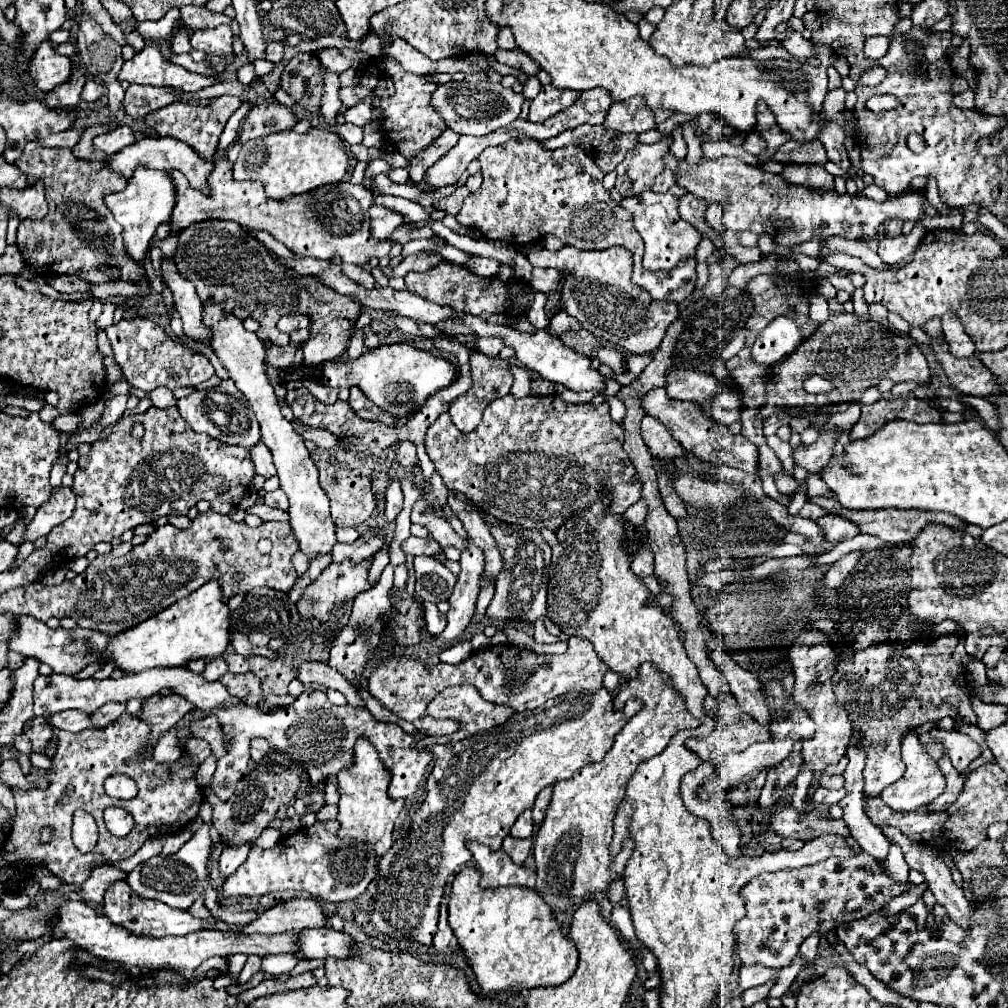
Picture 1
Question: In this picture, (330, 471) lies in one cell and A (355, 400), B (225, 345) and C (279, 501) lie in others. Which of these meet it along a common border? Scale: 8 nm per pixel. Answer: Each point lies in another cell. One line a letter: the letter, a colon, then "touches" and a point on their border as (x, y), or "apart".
A: touches (351, 406)
B: touches (323, 489)
C: apart

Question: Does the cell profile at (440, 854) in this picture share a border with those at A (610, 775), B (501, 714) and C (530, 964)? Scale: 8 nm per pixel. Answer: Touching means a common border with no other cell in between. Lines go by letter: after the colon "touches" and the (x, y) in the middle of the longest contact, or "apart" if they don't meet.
A: touches (614, 737)
B: touches (473, 734)
C: touches (452, 877)

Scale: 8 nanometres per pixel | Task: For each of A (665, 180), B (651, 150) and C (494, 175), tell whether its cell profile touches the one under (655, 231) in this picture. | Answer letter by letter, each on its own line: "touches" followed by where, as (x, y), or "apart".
A: touches (658, 192)
B: touches (636, 193)
C: touches (644, 245)

